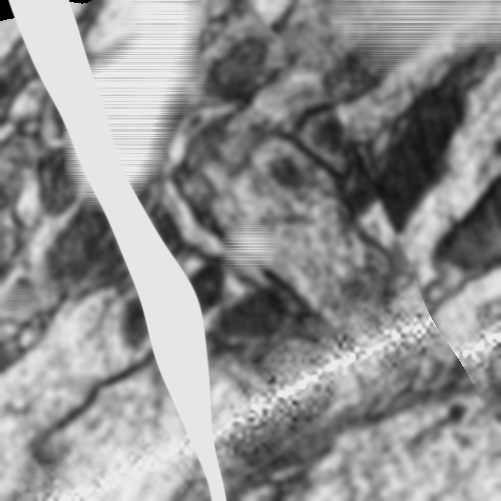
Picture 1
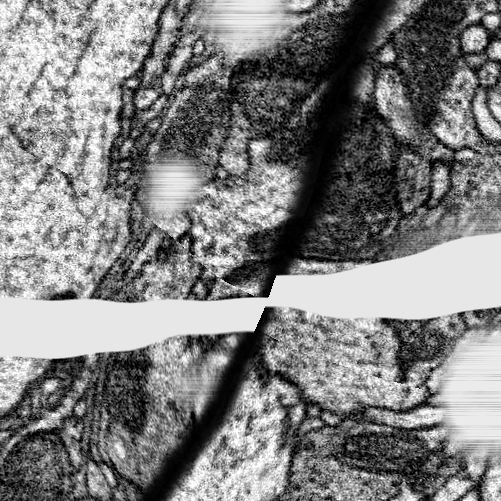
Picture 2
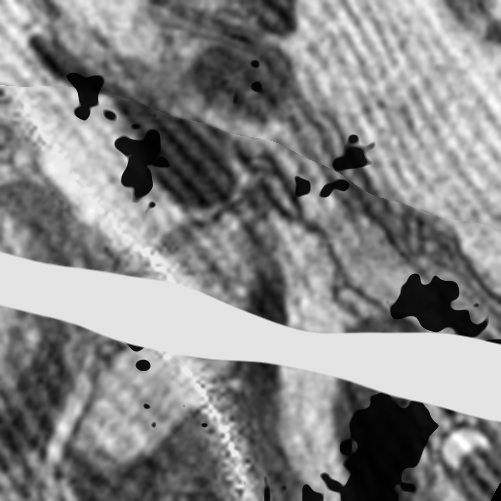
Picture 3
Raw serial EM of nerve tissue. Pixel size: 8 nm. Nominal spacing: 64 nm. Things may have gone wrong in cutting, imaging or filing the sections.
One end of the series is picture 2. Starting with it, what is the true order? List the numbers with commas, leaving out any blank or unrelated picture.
2, 3, 1

